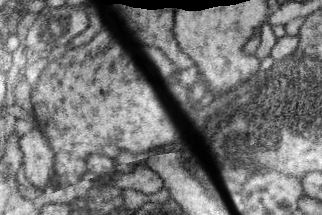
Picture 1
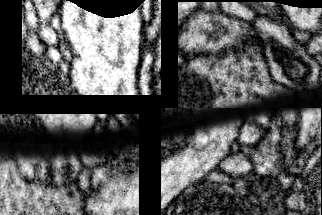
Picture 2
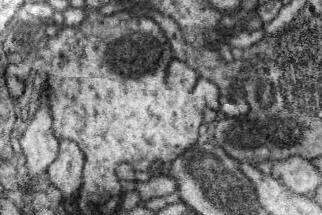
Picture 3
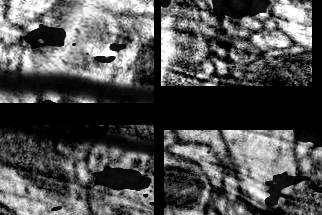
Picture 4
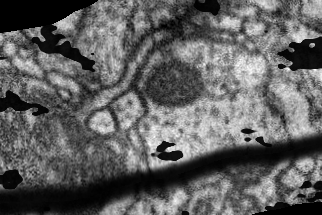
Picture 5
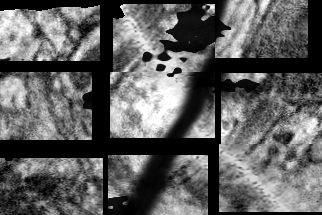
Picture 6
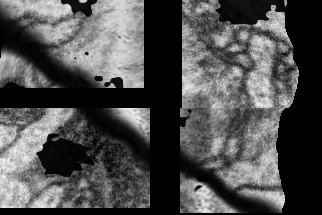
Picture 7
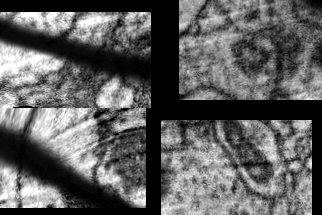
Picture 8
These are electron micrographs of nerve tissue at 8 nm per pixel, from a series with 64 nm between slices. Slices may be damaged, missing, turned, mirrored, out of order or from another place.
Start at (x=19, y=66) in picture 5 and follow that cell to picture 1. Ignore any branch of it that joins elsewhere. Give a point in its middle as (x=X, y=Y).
(x=288, y=44)

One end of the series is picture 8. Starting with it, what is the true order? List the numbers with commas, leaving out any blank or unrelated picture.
8, 6, 2, 4, 1, 7, 3, 5

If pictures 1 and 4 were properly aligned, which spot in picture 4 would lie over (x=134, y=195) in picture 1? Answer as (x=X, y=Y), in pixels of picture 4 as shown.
(x=270, y=51)

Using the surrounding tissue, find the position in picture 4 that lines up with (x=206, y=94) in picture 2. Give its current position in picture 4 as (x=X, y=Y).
(x=149, y=59)

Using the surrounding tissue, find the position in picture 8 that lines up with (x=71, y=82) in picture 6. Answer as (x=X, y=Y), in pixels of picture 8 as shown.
(x=274, y=179)

